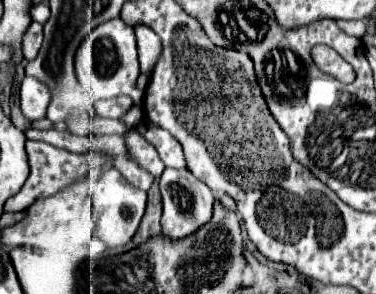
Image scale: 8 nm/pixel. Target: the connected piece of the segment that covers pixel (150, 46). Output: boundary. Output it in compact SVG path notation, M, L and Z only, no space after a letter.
M138 26L134 30L136 30L136 42L138 42L140 70L148 74L152 70L152 64L156 64L156 56L160 56L160 38L144 26Z

